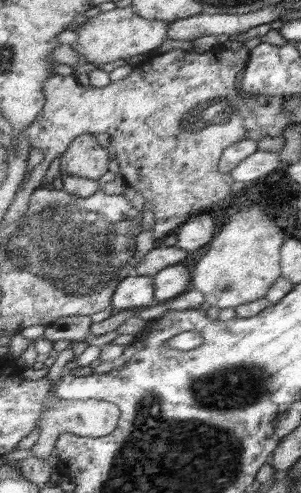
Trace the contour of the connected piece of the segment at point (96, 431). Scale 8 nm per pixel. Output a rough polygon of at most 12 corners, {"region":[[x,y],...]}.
{"region":[[48,393],[30,448],[46,458],[62,433],[110,435],[116,404]]}

